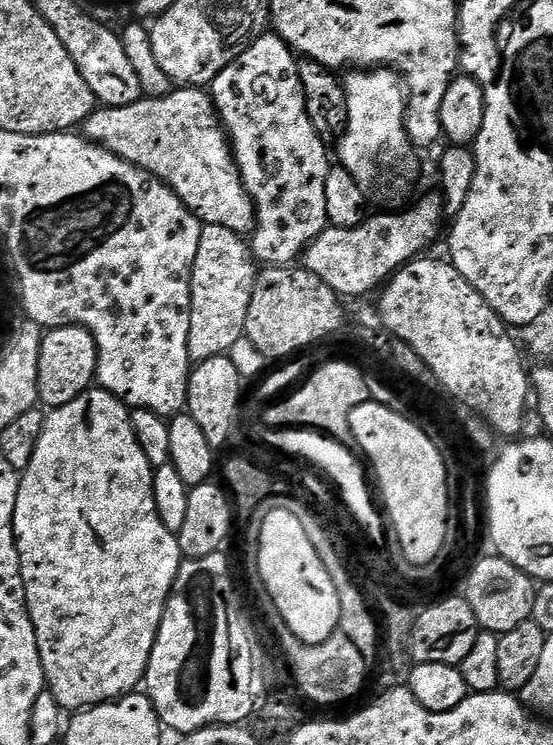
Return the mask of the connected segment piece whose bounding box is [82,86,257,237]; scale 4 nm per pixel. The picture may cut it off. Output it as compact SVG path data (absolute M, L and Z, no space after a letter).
M180 86L168 96L153 100L142 98L121 108L97 107L90 118L84 120L82 135L84 139L110 150L118 158L158 177L167 188L174 190L174 194L178 194L180 201L200 219L201 225L226 226L242 237L256 231L256 204L244 188L228 134L216 115L211 95L203 87Z

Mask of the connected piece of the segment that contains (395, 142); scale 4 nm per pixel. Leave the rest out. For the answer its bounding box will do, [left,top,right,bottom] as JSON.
[338,66,420,209]

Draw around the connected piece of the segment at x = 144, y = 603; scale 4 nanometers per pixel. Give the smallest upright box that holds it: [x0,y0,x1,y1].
[14,386,182,714]

